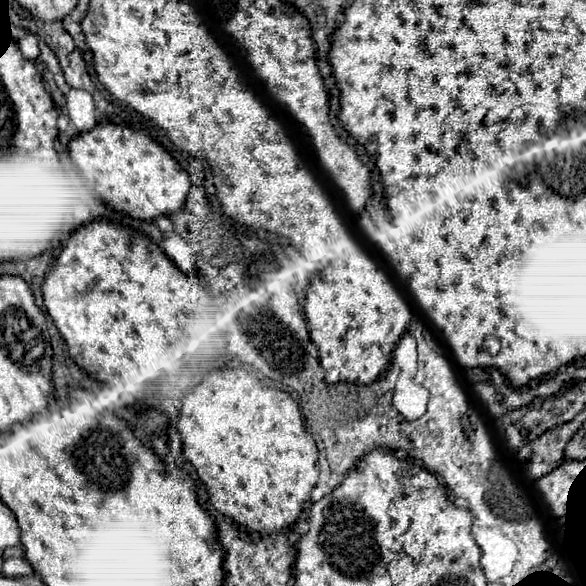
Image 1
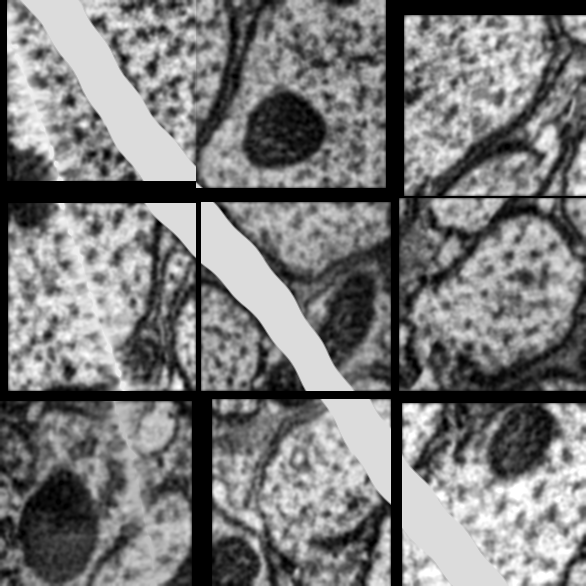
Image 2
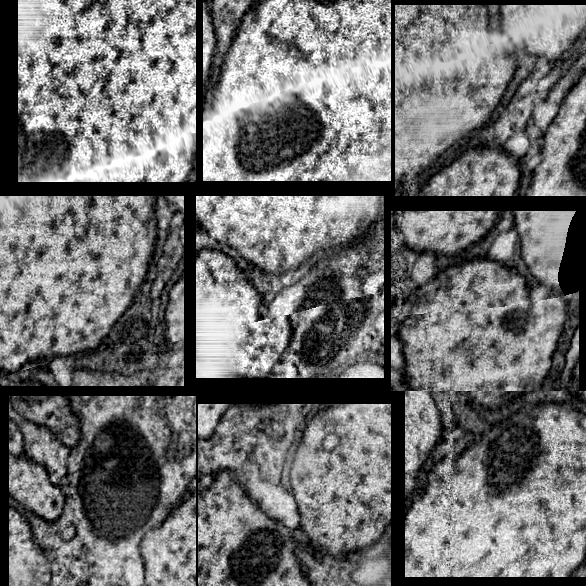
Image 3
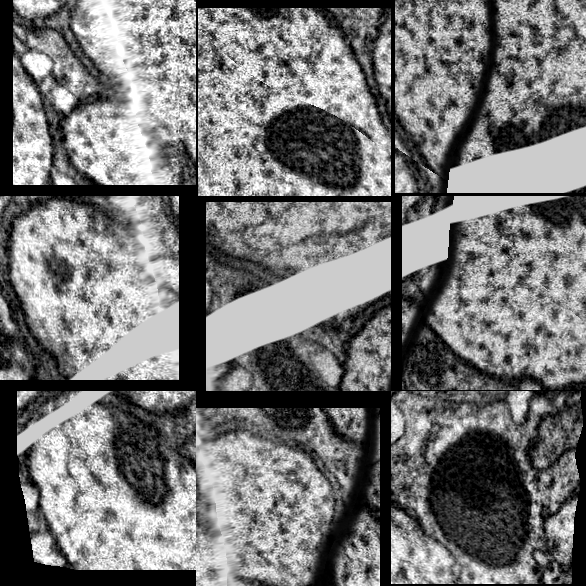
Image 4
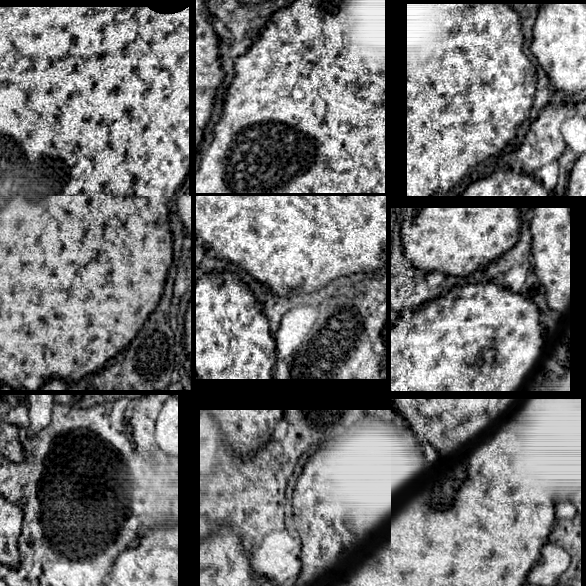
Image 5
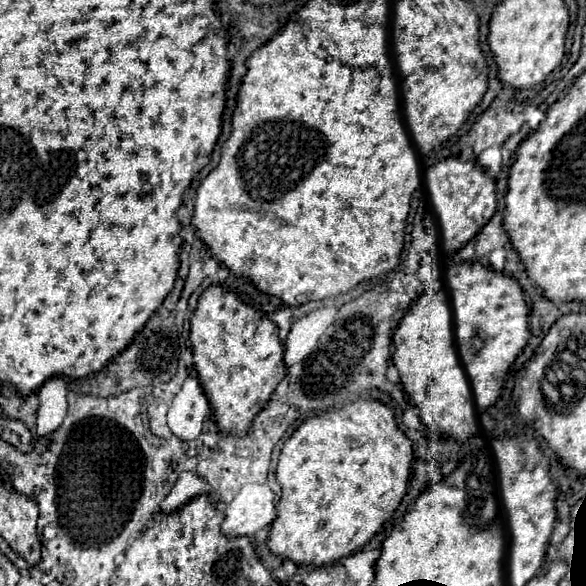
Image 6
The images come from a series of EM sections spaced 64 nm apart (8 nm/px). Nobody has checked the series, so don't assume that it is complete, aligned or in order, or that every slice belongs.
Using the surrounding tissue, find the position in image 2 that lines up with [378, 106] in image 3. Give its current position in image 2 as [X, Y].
[378, 110]

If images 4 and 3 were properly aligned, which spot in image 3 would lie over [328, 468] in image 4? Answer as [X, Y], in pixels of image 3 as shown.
[294, 437]

